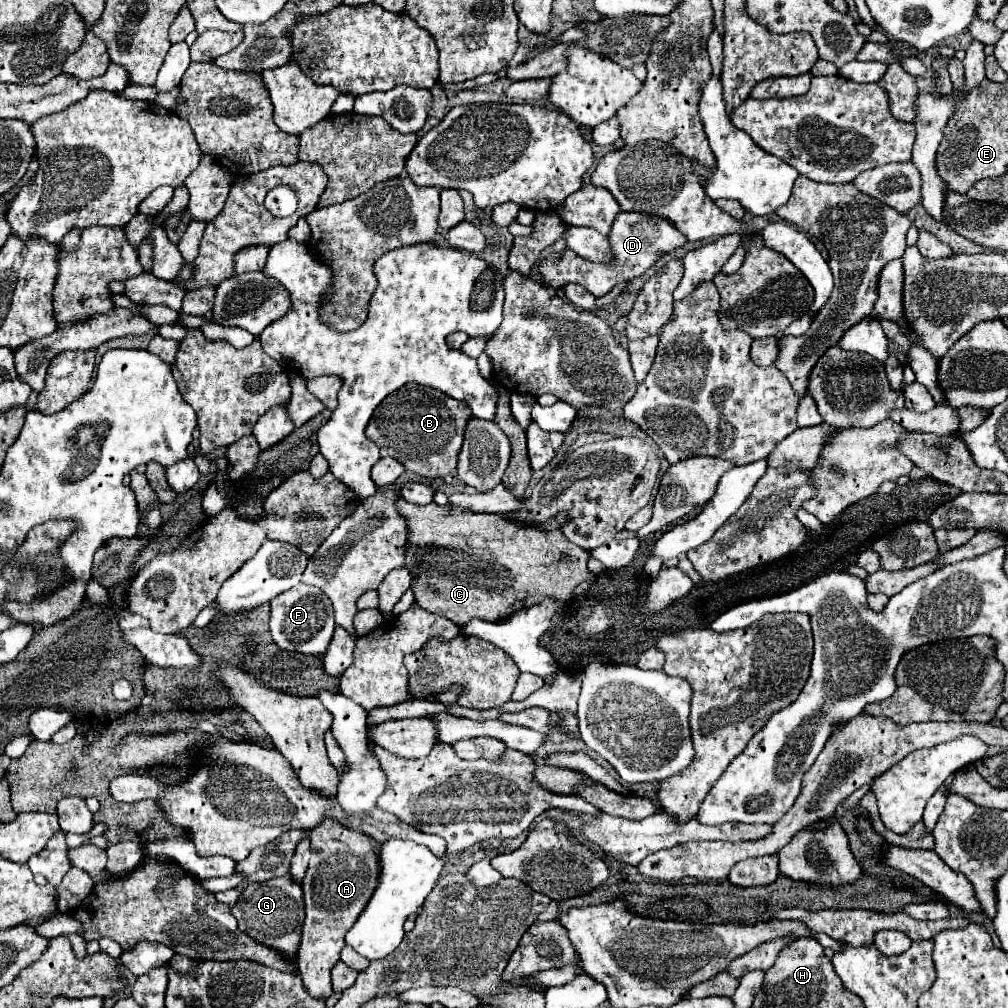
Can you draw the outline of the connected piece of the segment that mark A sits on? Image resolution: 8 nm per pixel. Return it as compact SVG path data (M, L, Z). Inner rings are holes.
M331 819L315 827L309 837L311 861L303 877L305 923L301 947L297 953L297 971L303 979L305 991L313 999L329 999L333 995L331 969L339 961L339 953L345 947L345 933L359 919L363 907L377 889L381 845L371 837L365 839L363 833L347 831L345 827L331 823Z

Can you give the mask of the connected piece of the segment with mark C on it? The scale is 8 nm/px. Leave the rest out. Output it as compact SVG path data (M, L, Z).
M405 499L399 509L411 531L407 569L419 575L411 585L415 601L457 625L475 615L481 615L483 621L499 621L549 597L569 603L579 583L595 581L587 569L589 553L575 547L559 529L541 531L505 515L473 513L437 503L413 505Z

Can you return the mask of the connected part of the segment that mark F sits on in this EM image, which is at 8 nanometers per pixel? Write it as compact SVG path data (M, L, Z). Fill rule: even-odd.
M299 583L297 587L283 591L275 599L271 599L271 617L269 617L269 629L273 635L273 641L293 653L303 653L303 655L321 655L327 651L335 621L333 621L333 605L327 599L327 595L313 585Z

